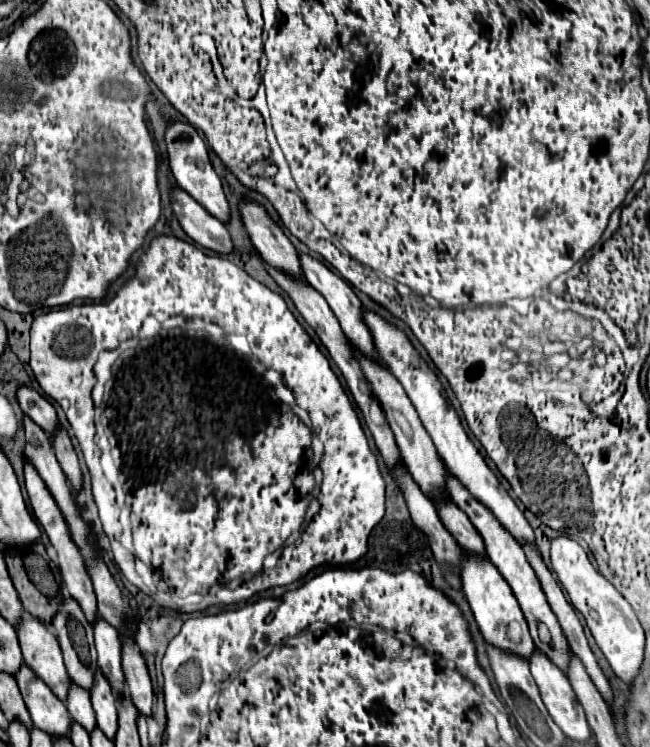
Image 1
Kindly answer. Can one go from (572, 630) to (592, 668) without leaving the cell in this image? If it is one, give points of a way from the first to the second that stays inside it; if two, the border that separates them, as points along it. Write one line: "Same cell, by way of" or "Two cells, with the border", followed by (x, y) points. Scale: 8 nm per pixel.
Same cell, by way of (579, 650)

